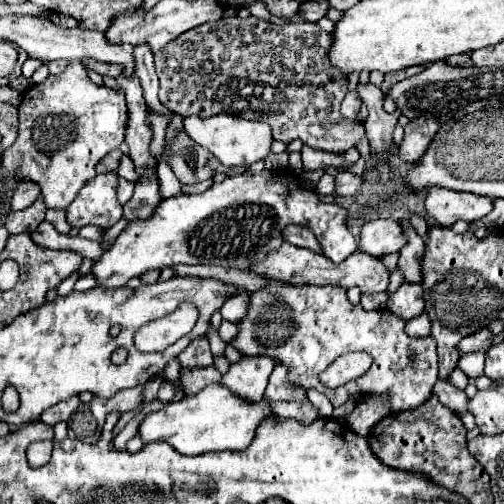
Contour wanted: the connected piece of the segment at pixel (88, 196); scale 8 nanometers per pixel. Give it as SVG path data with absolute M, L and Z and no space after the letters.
M106 172L90 180L82 192L78 192L74 204L66 212L66 220L72 228L94 224L98 228L110 228L122 218L122 206L116 198L118 174Z

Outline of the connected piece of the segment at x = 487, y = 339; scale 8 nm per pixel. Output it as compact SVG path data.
M482 328L480 332L462 338L456 348L460 354L468 354L468 352L478 352L478 350L488 350L490 344L492 344L492 332L488 328Z

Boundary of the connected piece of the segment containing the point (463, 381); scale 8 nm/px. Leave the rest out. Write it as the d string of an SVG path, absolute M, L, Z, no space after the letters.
M456 367L450 374L448 381L456 388L464 390L468 384L468 377L460 368Z

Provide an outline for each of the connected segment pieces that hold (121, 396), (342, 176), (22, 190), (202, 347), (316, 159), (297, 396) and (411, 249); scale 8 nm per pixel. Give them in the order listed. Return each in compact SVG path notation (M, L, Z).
M134 386L134 388L128 388L128 390L118 392L118 410L120 412L132 410L140 402L142 402L142 386Z
M338 172L336 174L336 194L340 196L354 196L358 188L362 186L366 176L354 176L350 172Z
M32 180L20 182L18 188L14 190L14 196L12 196L12 202L10 202L12 210L24 210L24 208L32 206L36 202L36 198L40 196L40 192L42 192L40 184L36 184Z
M206 336L192 340L176 358L180 362L180 370L206 368L206 366L212 366L212 362L214 362L214 356L210 352L210 344L208 344Z
M310 146L302 148L302 164L304 170L316 170L316 168L344 168L346 164L354 164L360 158L356 148L350 148L348 152L342 154L334 154L334 152L322 152L322 150L314 150Z
M276 364L274 366L274 372L270 376L270 382L268 382L268 388L266 388L264 398L268 398L270 402L274 402L274 400L308 402L306 392L302 392L302 388L298 388L298 386L294 386L294 384L288 382L286 368L282 368L282 364Z
M400 220L400 226L406 236L406 246L400 250L400 268L406 282L420 282L420 258L424 252L424 240L416 234L408 220Z

